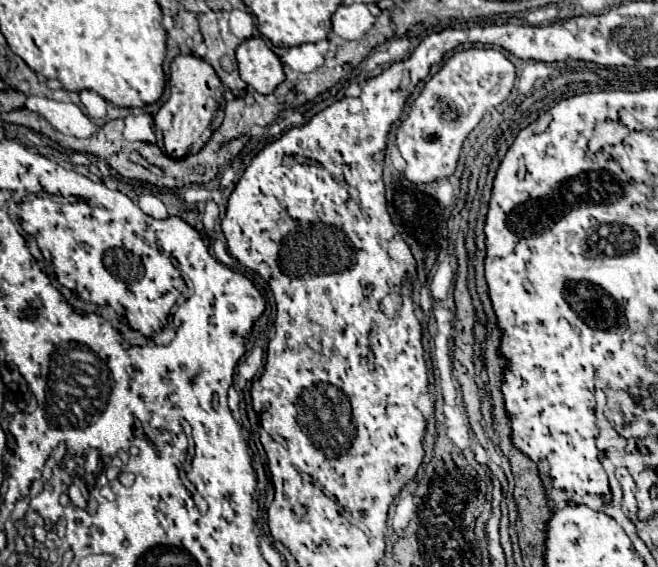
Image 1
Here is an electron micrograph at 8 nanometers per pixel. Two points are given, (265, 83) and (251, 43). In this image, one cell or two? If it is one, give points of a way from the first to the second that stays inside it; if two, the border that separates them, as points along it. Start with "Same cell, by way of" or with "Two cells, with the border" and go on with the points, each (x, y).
Same cell, by way of (264, 83)

